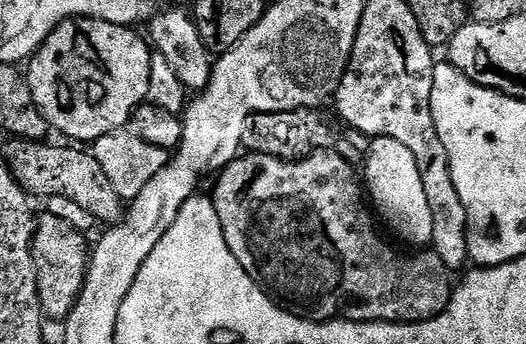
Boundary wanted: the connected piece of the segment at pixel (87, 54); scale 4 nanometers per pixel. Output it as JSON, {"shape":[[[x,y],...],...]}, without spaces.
{"shape":[[[73,18],[71,20],[63,20],[46,38],[44,45],[36,51],[35,56],[32,57],[30,63],[26,68],[26,79],[34,102],[38,106],[41,114],[48,119],[49,125],[53,129],[56,128],[64,136],[69,136],[69,141],[72,142],[91,142],[102,138],[111,132],[118,132],[129,127],[134,110],[142,103],[148,100],[148,91],[150,90],[150,70],[152,69],[152,53],[153,49],[150,47],[149,41],[144,40],[139,36],[137,29],[132,26],[125,26],[122,24],[111,24],[105,20],[90,20],[87,18]]]}

